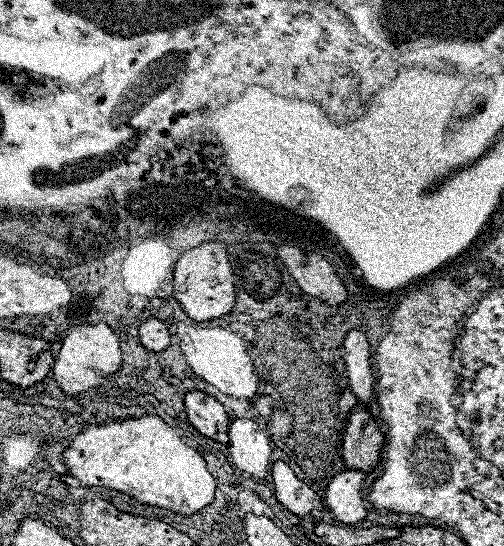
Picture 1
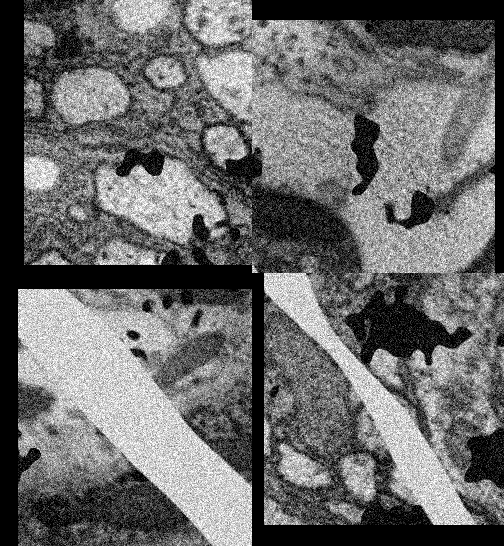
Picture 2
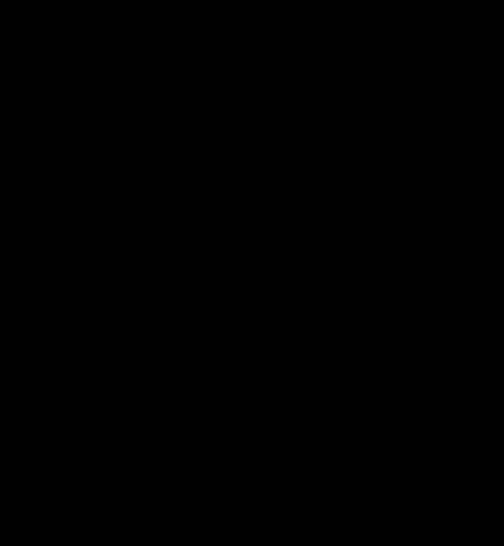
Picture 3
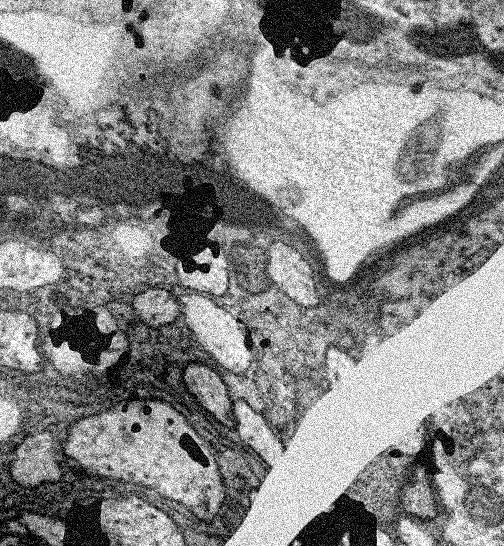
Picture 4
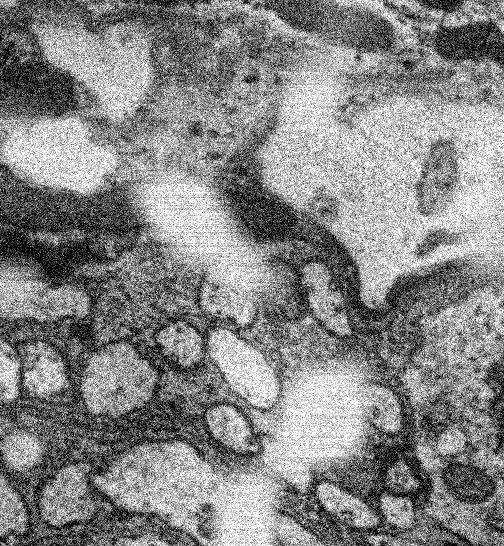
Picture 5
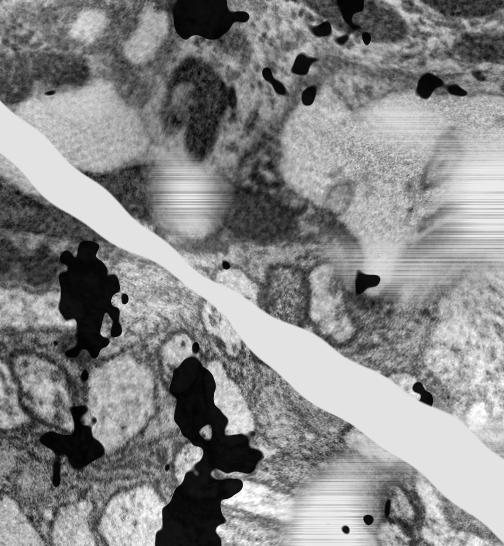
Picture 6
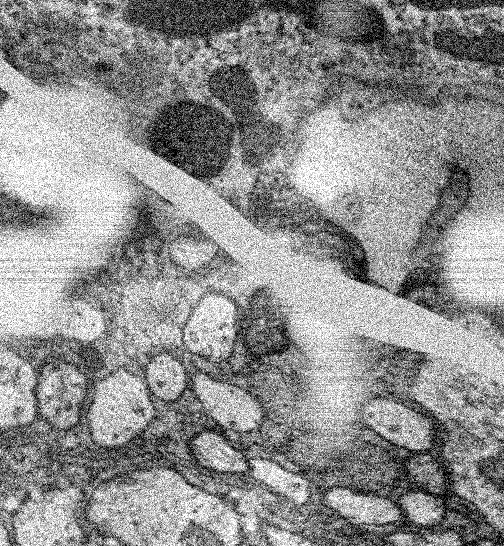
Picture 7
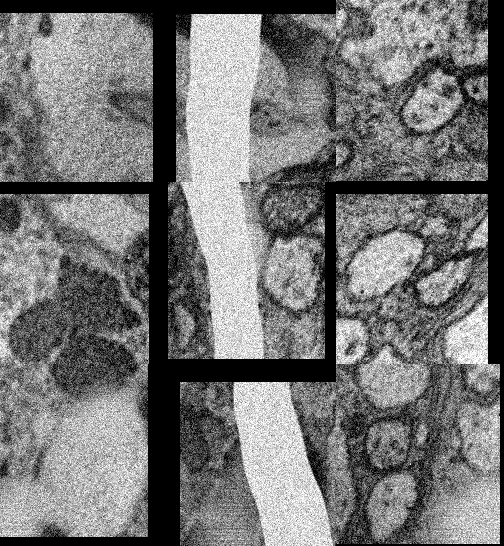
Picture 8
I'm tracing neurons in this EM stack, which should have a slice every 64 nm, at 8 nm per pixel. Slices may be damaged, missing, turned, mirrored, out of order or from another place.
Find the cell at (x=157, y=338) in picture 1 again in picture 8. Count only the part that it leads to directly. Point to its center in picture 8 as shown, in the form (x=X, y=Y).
(x=344, y=344)

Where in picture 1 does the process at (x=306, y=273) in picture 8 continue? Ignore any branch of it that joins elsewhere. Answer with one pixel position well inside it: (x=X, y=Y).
(x=201, y=280)

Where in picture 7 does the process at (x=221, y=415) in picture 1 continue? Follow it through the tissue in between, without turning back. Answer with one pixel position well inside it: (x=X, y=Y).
(x=212, y=450)

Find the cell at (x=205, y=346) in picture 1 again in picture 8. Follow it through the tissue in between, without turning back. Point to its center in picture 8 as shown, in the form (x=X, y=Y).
(x=389, y=260)

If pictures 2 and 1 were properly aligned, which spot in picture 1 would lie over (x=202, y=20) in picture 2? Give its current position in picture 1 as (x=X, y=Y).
(x=192, y=290)

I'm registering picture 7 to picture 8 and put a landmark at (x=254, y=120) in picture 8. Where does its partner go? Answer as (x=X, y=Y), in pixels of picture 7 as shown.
(x=431, y=224)

